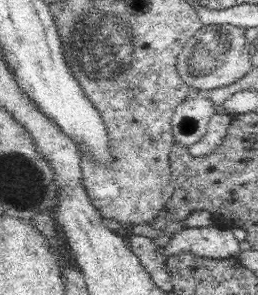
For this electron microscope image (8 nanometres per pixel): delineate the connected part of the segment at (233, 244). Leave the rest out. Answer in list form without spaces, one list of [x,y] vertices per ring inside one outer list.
[[[207,220],[197,227],[183,227],[170,237],[167,245],[157,251],[167,258],[190,251],[197,257],[225,259],[238,255],[239,243],[230,227],[215,225]]]

